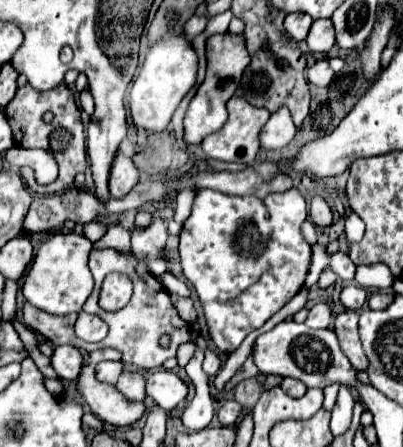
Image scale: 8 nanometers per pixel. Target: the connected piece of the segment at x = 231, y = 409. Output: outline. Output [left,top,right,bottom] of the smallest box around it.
[217,400,241,426]

